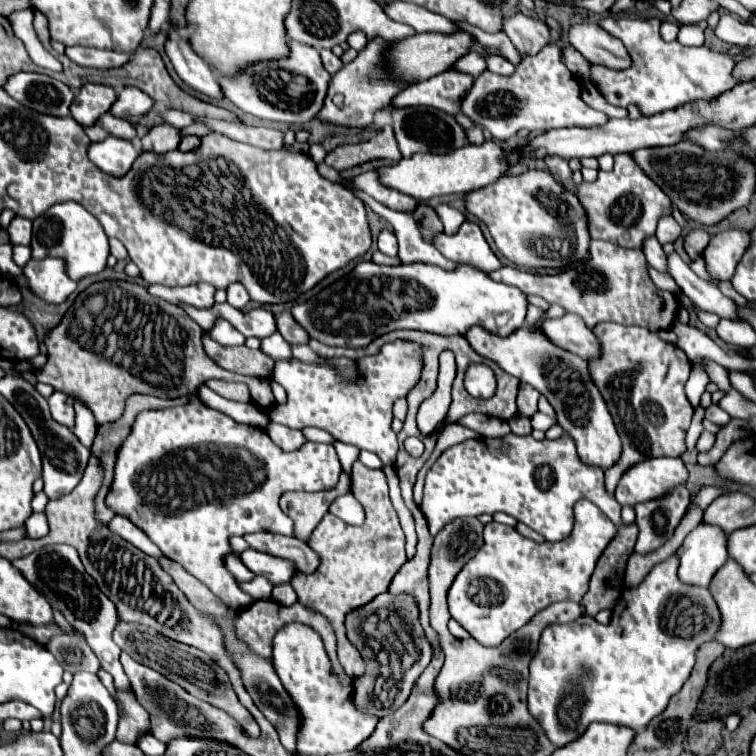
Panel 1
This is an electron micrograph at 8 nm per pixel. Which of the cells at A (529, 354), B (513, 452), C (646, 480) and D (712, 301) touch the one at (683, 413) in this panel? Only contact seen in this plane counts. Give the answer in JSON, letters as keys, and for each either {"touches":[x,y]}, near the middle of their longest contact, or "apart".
{"A":{"touches":[609,412]},"B":{"touches":[605,485]},"C":{"touches":[640,462]},"D":"apart"}

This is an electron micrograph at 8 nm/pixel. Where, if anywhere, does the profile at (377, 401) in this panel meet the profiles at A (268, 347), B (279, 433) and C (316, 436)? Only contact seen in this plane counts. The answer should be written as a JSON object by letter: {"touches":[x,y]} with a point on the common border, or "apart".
{"A":{"touches":[282,359]},"B":{"touches":[285,425]},"C":{"touches":[322,429]}}

